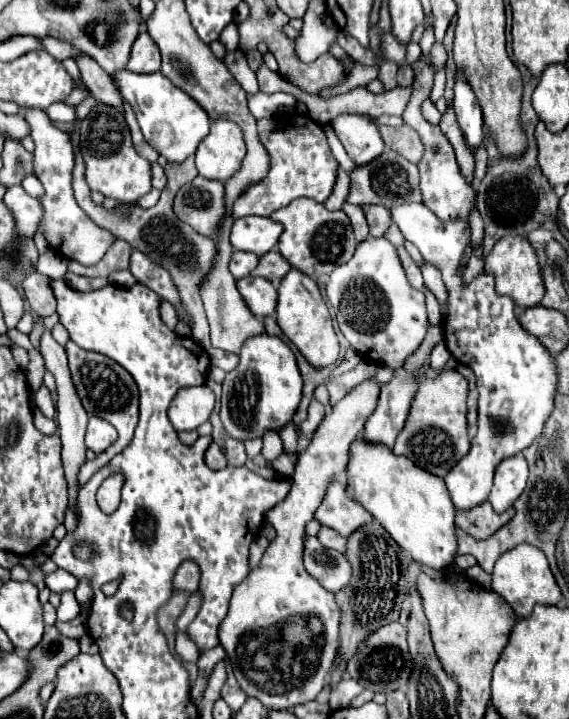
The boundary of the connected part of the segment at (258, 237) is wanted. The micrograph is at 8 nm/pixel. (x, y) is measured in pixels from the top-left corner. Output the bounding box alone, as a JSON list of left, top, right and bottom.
[231,216,283,256]

